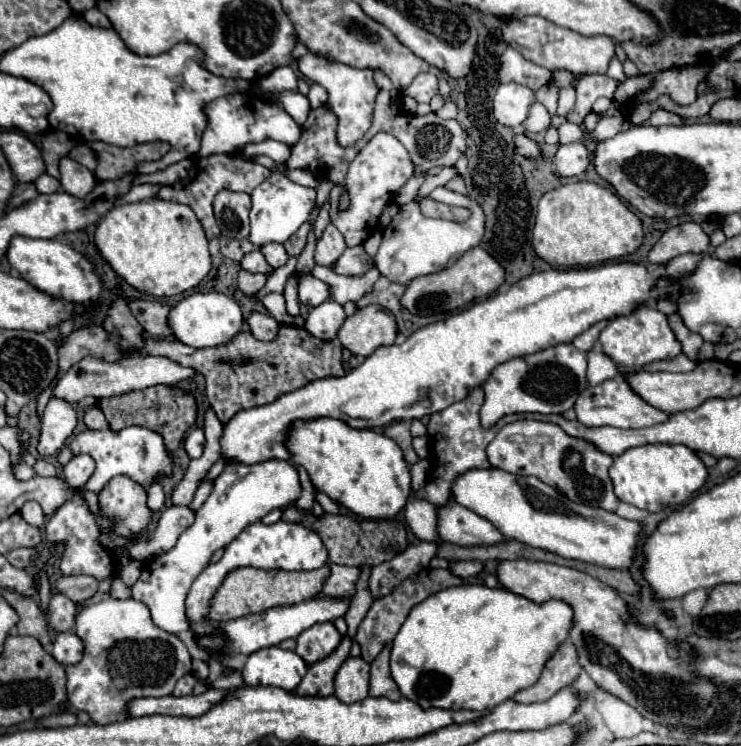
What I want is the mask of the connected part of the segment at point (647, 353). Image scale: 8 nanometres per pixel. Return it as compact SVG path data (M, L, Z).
M644 305L644 307L636 309L628 317L616 317L616 319L612 319L604 327L604 331L600 333L598 341L602 345L602 351L618 367L624 367L624 369L640 369L646 363L672 359L678 353L682 353L682 345L676 339L674 331L670 329L668 317L664 313L660 313L656 307L652 307L652 305Z

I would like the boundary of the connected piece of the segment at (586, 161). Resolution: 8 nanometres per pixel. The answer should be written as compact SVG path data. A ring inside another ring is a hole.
M586 143L560 145L554 155L554 171L560 177L574 177L584 173L592 165L592 151Z

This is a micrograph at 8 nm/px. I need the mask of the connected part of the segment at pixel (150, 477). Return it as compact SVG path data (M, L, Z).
M132 425L132 427L122 429L122 431L112 431L112 429L90 431L88 429L88 431L84 431L84 433L80 433L72 439L70 449L76 455L78 453L88 453L96 461L96 473L86 483L86 489L94 491L94 493L98 493L106 485L106 481L112 479L114 475L128 475L130 479L138 481L144 487L158 481L160 475L166 475L166 477L172 475L170 451L166 449L166 443L164 443L162 435L148 429L148 427Z

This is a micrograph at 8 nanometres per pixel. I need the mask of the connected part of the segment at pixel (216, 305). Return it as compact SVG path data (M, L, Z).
M194 293L182 299L170 311L170 325L174 325L174 337L190 347L214 347L224 345L240 333L244 323L240 307L222 293Z

